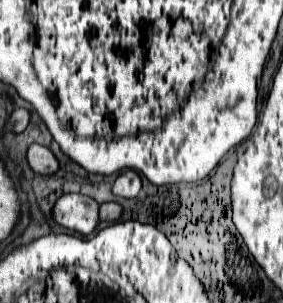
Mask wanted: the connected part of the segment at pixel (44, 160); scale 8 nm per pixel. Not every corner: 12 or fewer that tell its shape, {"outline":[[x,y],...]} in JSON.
{"outline":[[43,145],[29,147],[27,163],[39,175],[59,169]]}

